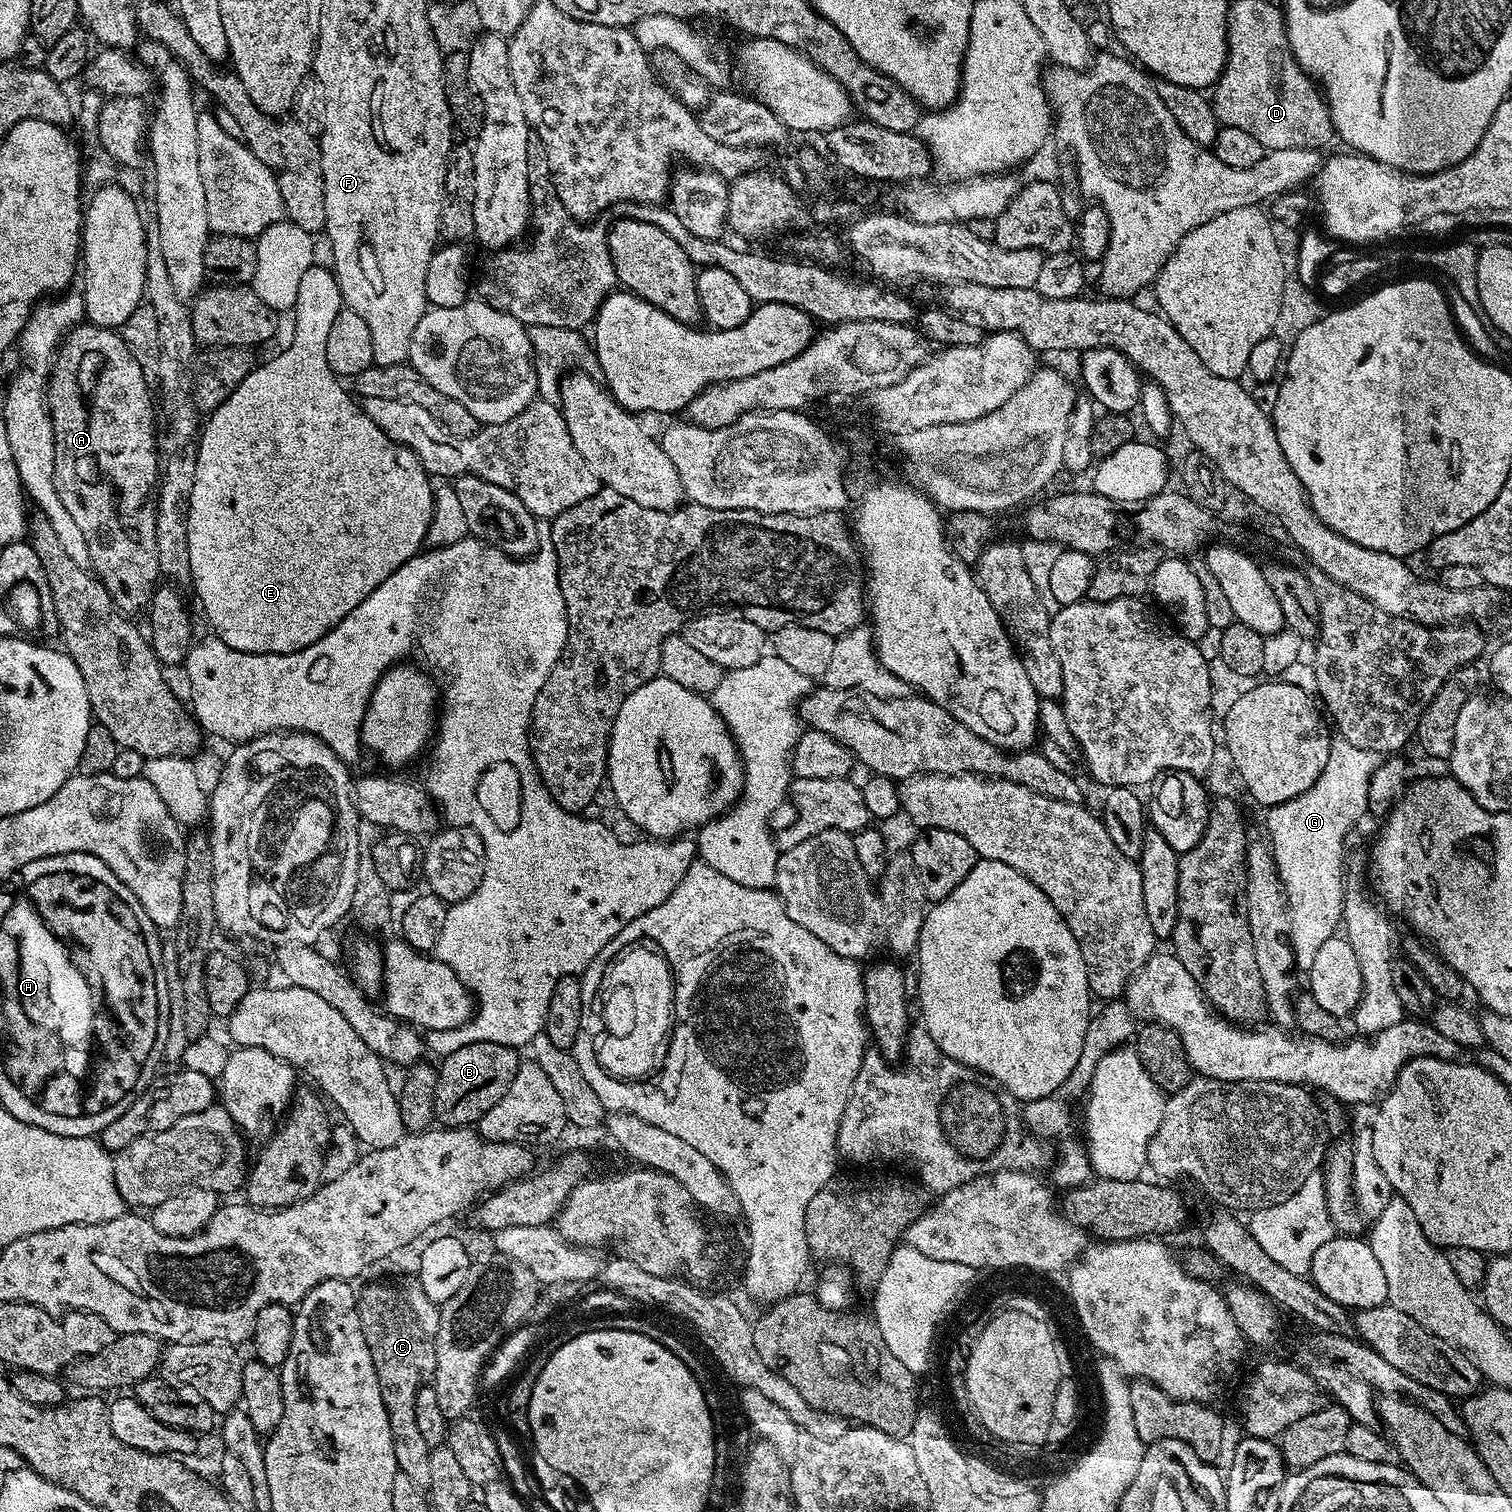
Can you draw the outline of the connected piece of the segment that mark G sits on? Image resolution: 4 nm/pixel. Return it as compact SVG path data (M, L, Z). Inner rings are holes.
M1339 738L1333 739L1325 769L1317 781L1300 796L1267 809L1268 817L1264 820L1268 827L1266 840L1284 889L1290 942L1301 973L1308 973L1320 947L1341 931L1346 891L1344 872L1340 869L1344 835L1351 830L1352 824L1369 815L1370 778L1377 763L1377 753L1362 750Z

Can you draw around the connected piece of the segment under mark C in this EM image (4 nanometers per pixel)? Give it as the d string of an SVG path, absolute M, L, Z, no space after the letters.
M419 1279L400 1280L397 1284L368 1284L358 1292L358 1307L362 1330L366 1334L366 1346L370 1346L370 1358L374 1362L374 1370L378 1374L378 1386L382 1390L382 1402L390 1418L390 1434L394 1442L396 1467L412 1481L418 1482L422 1489L430 1486L430 1454L426 1438L418 1431L414 1415L414 1398L418 1398L418 1390L425 1387L426 1381L436 1374L436 1335L440 1310L437 1304L426 1298L426 1290L422 1290Z

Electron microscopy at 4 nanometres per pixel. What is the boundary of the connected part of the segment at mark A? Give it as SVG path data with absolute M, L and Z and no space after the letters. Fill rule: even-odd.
M81 322L64 337L46 389L56 443L54 490L78 530L82 530L92 559L91 571L108 591L112 603L125 614L149 607L160 576L156 510L150 503L158 484L158 428L152 425L152 396L148 393L148 384L149 377L144 376L138 362L134 362L134 354L130 354L119 331Z

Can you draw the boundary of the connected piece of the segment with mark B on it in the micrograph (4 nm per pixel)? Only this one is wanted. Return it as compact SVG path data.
M474 1042L443 1057L438 1064L435 1119L445 1128L479 1125L486 1110L498 1106L498 1098L502 1098L502 1094L510 1090L510 1082L514 1082L514 1074L518 1074L520 1063L522 1056L517 1049L500 1046L498 1042Z

